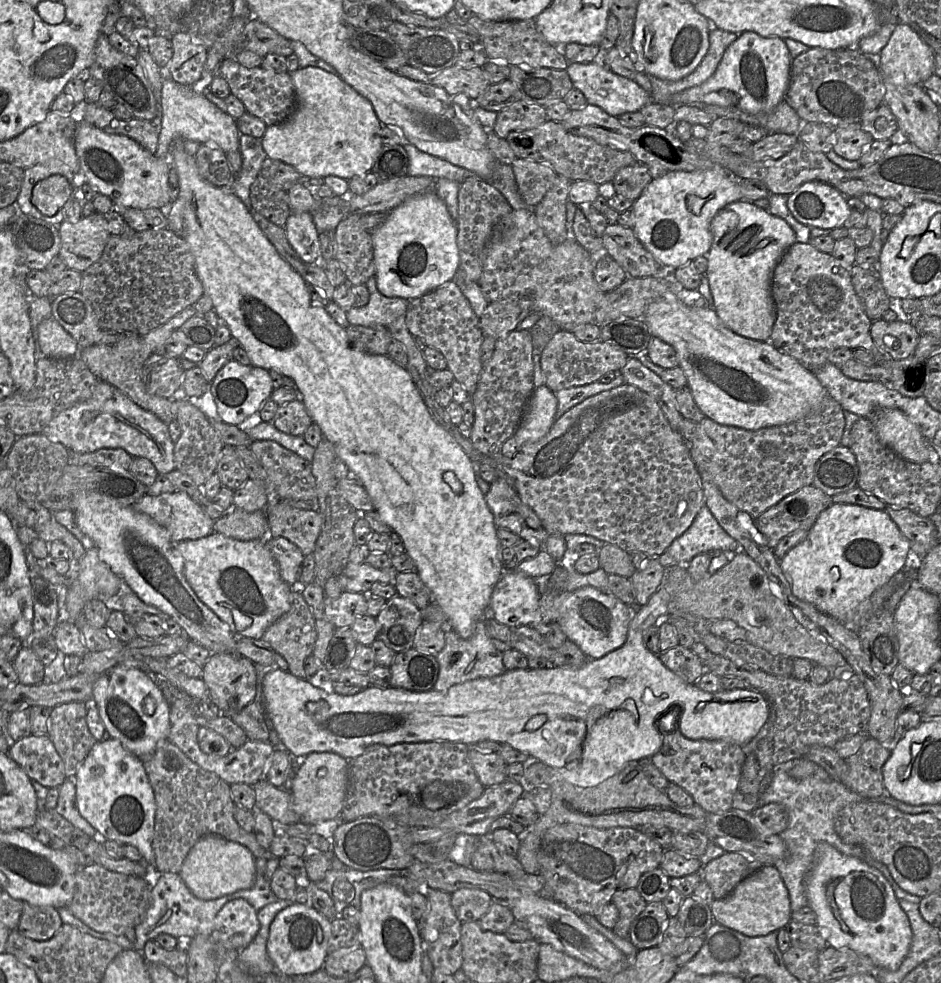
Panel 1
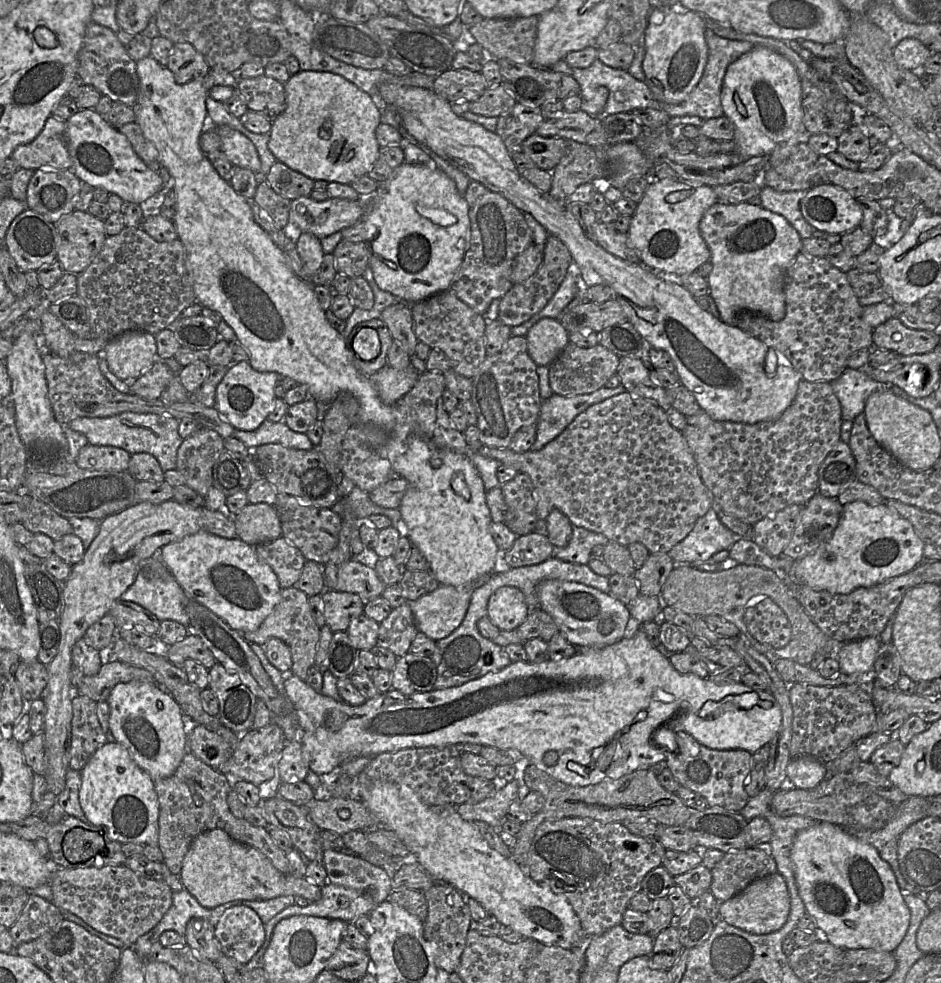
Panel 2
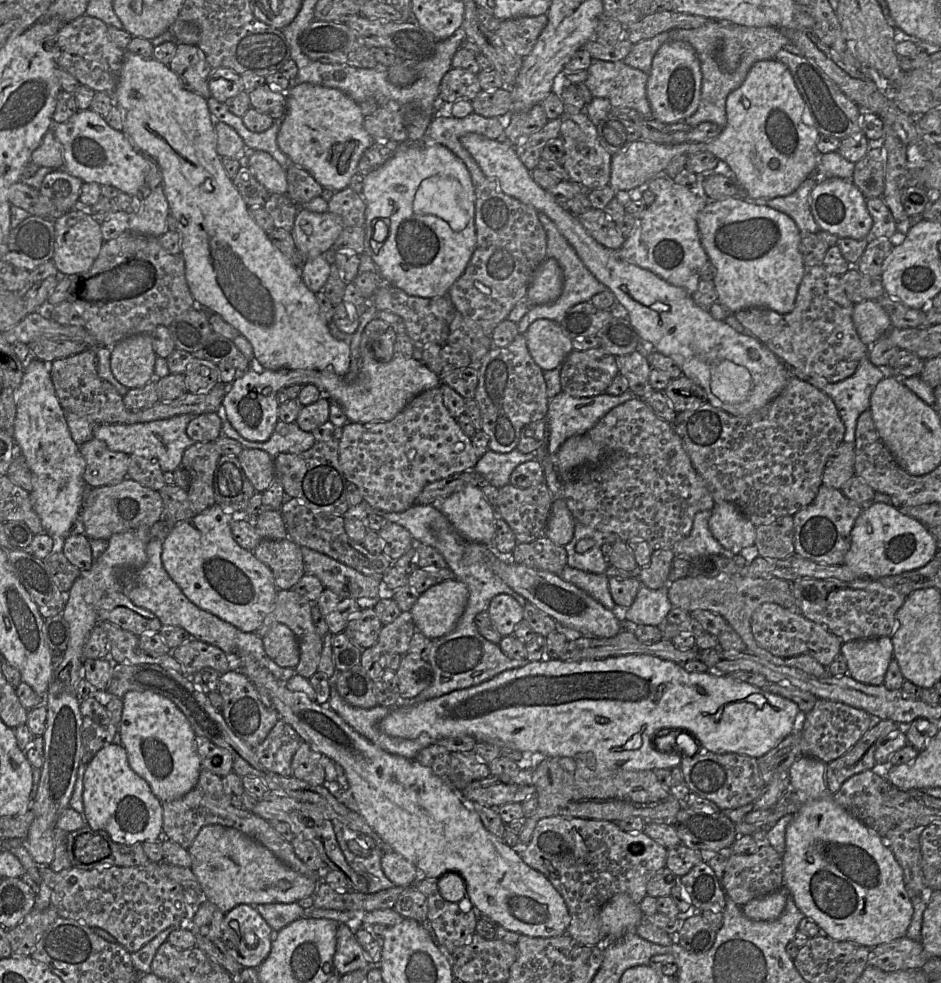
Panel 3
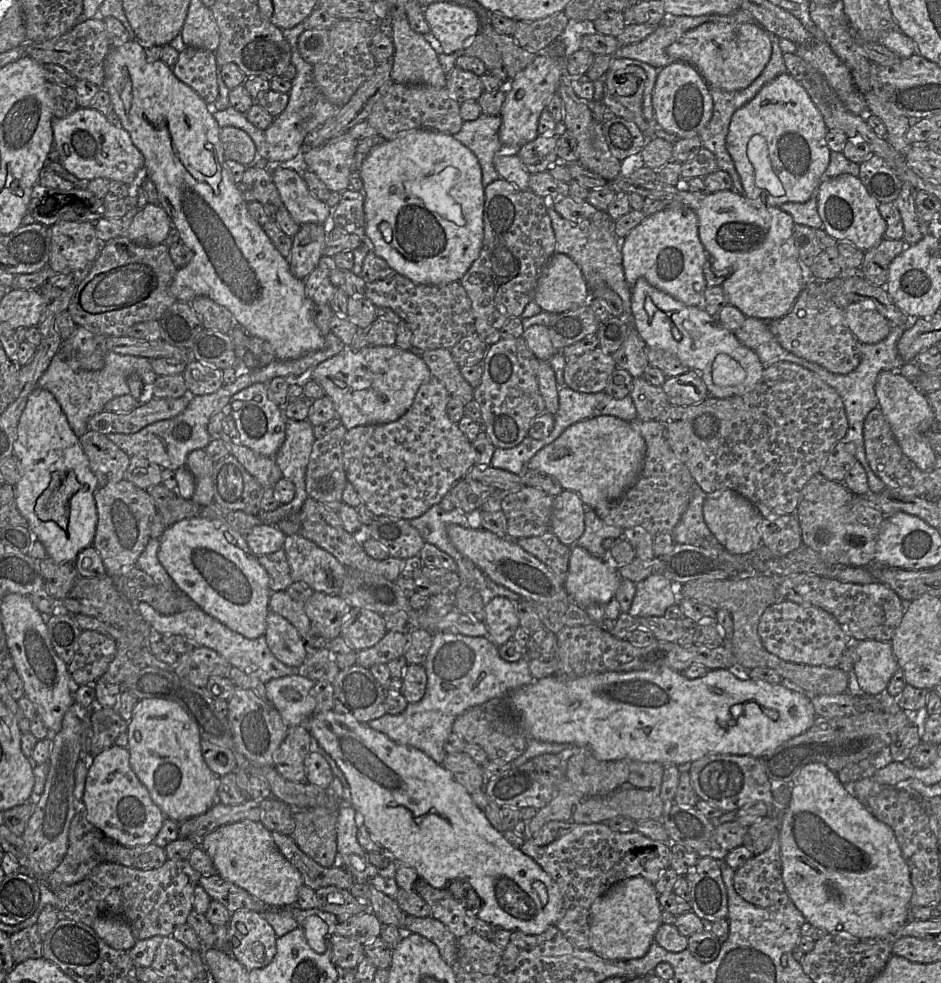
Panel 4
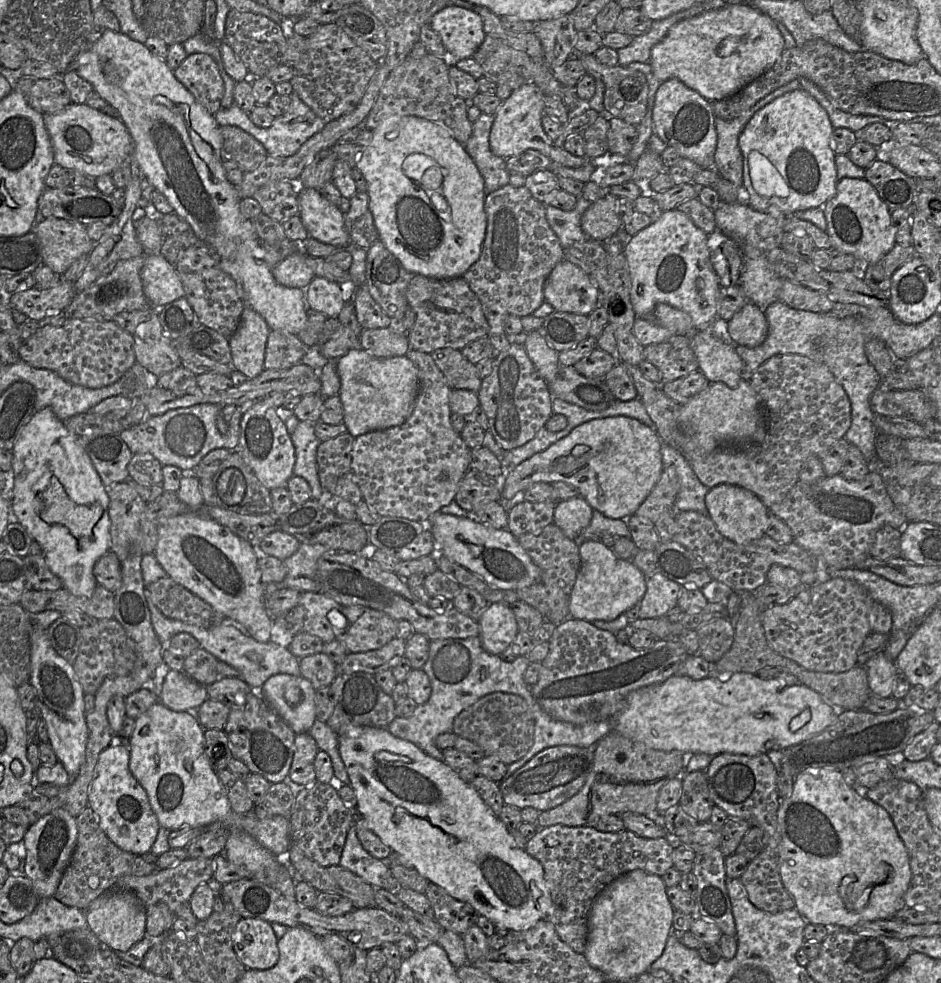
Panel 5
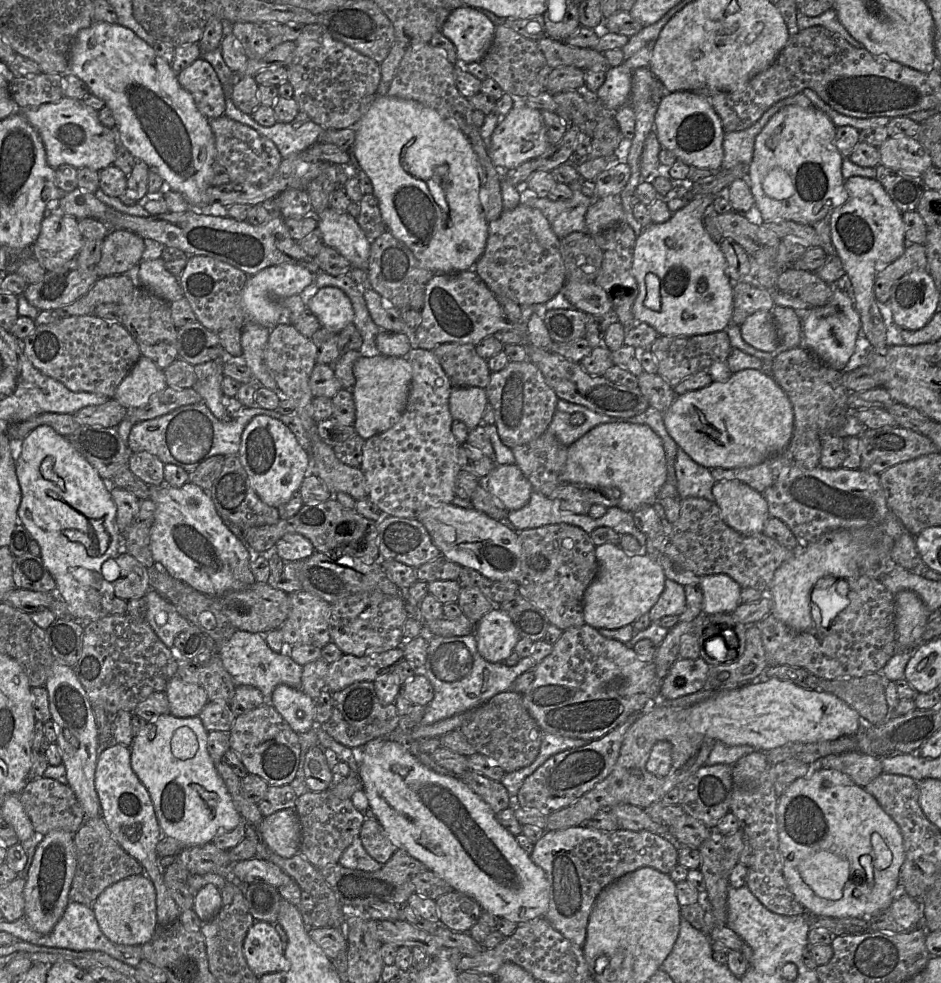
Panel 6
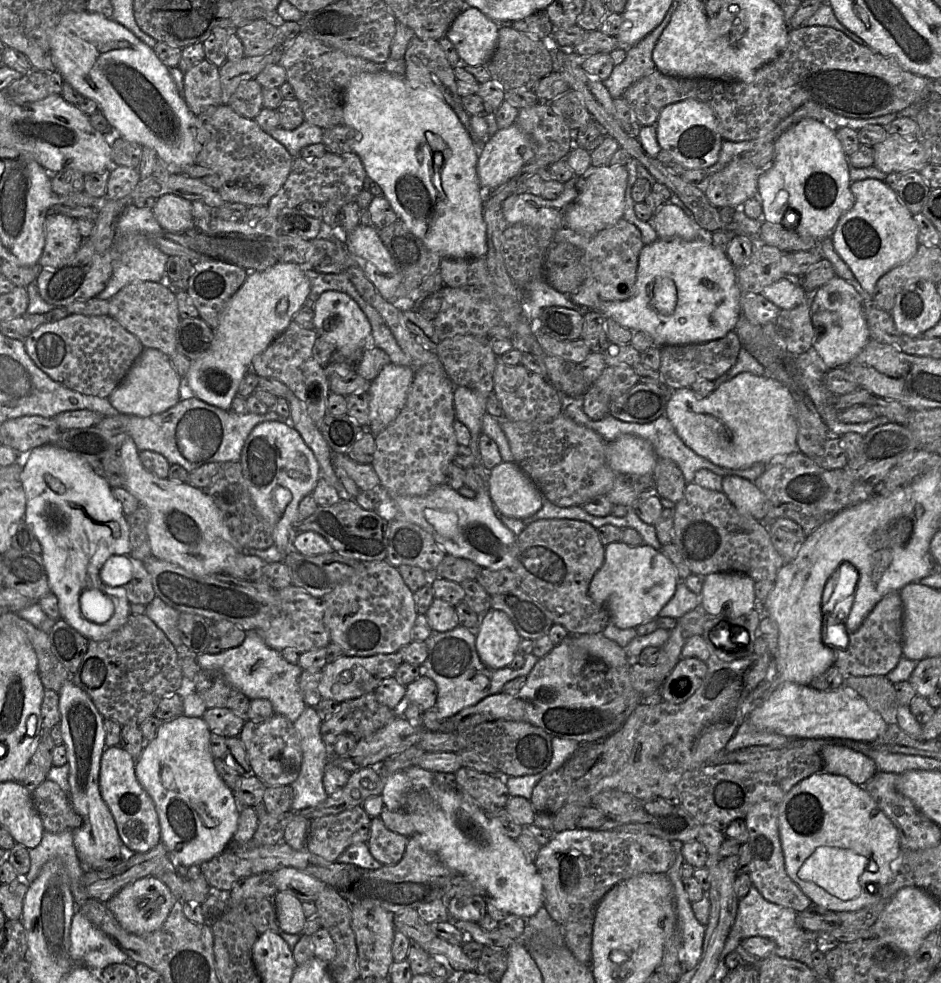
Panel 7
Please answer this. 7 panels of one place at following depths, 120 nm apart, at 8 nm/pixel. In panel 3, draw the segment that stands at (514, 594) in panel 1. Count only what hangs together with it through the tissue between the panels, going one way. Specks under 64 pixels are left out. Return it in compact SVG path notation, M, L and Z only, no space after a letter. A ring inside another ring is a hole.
M498 594L490 602L487 613L492 627L502 636L512 636L517 625L523 621L523 607L508 594Z

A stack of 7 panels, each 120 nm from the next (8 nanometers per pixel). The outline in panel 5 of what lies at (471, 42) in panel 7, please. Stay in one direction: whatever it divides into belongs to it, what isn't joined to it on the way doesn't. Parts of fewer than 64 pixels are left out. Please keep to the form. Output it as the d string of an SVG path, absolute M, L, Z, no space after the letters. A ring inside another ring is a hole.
M454 5L437 12L429 25L440 36L454 63L472 58L486 36L479 14Z

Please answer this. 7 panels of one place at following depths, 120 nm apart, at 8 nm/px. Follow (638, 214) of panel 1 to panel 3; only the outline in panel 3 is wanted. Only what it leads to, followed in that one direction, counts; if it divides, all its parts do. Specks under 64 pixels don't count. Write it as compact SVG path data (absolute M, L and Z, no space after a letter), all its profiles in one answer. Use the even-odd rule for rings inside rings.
M653 177L648 182L648 189L654 193L655 199L638 219L635 229L625 238L619 257L692 295L701 279L701 270L709 261L699 234L698 215L710 200L705 194L696 194L669 177Z

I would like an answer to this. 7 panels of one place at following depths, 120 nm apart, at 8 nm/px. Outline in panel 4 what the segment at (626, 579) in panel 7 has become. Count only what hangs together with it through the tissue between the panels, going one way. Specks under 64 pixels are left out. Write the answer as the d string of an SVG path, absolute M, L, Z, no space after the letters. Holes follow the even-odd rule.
M571 547L564 583L571 602L583 608L591 603L606 604L615 596L620 580L613 562L603 561L582 547Z

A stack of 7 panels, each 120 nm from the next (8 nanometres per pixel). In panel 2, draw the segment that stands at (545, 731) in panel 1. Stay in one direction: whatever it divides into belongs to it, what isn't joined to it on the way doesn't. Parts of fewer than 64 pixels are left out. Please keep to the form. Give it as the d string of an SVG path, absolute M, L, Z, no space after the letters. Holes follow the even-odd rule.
M638 629L631 638L623 638L613 645L604 647L577 647L577 653L571 657L561 660L547 660L541 663L531 663L529 661L512 662L510 665L498 672L489 672L486 675L471 680L463 685L446 689L433 689L428 692L417 692L405 694L394 688L379 693L374 698L367 699L362 705L352 706L343 700L335 700L322 693L316 692L306 681L292 673L284 673L285 694L293 703L296 709L303 711L312 721L312 729L306 730L302 737L303 757L309 763L309 769L317 775L329 774L345 760L356 759L358 757L373 757L383 752L396 752L405 748L428 747L428 746L446 746L457 744L479 744L481 746L496 747L506 751L513 751L515 755L524 755L528 757L535 766L546 772L553 778L574 787L588 786L598 784L606 779L619 779L624 775L630 774L638 769L648 769L651 765L666 760L664 749L655 745L652 741L654 733L660 726L669 726L669 730L683 730L690 734L695 740L710 749L715 750L733 750L740 749L754 754L764 745L769 743L778 733L782 724L782 712L779 703L769 691L753 690L742 683L730 683L726 685L716 685L708 678L700 678L695 674L682 674L678 672L670 663L668 654L663 645L655 647L647 639L644 632ZM548 751L558 753L558 761L554 766L547 766L544 763L544 755ZM569 761L576 762L589 768L590 772L586 777L570 771L567 767Z

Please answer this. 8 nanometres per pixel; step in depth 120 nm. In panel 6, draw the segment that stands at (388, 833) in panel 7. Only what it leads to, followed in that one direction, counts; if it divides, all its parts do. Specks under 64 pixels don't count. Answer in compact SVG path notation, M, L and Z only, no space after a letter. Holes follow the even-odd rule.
M365 812L366 818L360 830L360 839L367 853L376 861L385 864L398 849L389 839L377 819Z

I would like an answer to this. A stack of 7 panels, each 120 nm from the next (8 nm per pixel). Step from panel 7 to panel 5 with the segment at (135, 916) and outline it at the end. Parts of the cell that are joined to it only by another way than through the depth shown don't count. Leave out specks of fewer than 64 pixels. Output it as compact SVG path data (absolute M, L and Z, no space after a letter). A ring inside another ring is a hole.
M110 890L98 896L86 910L90 930L116 951L128 951L146 936L147 912L136 895L126 890Z

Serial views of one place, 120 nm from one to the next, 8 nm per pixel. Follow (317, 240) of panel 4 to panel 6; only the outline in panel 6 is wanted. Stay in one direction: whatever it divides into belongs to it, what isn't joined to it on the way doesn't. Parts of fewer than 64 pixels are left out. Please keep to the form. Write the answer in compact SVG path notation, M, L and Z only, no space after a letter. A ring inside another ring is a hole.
M282 263L268 266L254 275L248 276L242 293L242 306L246 320L272 329L281 323L290 322L290 311L283 305L283 299L300 294L313 281L313 273L307 268Z

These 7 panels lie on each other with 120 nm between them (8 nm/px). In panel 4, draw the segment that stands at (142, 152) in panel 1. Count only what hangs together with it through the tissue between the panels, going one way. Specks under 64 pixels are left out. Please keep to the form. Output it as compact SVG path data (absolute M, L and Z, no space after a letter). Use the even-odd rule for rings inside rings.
M78 107L65 118L54 117L52 128L58 161L80 180L105 178L131 185L145 166L144 156L132 142L130 134L123 127L112 125L98 110Z

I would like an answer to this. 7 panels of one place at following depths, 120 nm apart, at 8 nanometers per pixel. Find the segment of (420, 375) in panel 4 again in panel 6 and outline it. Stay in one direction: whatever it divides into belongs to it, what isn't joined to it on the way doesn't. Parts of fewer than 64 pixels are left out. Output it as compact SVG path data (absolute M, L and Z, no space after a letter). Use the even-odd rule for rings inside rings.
M386 355L361 356L354 366L355 384L351 392L355 402L356 433L365 440L387 431L401 418L412 381L412 366L406 357Z

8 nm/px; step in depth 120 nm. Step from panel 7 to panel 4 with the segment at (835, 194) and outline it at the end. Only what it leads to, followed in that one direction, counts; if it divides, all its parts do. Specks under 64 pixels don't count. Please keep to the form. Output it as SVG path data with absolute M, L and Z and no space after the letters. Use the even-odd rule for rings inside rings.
M788 72L778 75L775 79L763 86L751 101L735 111L731 118L726 137L726 148L741 179L744 197L757 205L772 207L779 207L785 202L802 203L808 201L814 189L818 188L819 184L824 179L824 173L829 165L831 150L826 142L827 132L828 129L821 112L813 103L806 90Z

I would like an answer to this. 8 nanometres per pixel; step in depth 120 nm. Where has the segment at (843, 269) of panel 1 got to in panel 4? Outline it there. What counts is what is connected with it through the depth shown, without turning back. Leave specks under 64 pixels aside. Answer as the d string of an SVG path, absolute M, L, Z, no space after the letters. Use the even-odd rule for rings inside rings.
M814 277L810 279L789 312L781 318L768 321L769 329L789 352L817 363L830 372L847 374L861 361L862 343L848 329L843 317L844 308L839 308L829 297L827 281Z

